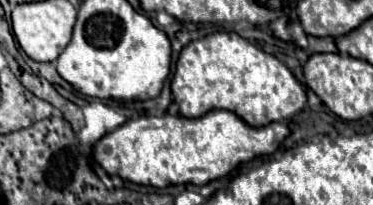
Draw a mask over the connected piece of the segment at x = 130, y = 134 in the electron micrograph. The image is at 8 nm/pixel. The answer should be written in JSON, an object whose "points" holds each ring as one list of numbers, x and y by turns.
{"points":[[223,109,209,111,195,119,181,115,139,115,105,133,97,141,95,165,99,165,107,175,117,175,121,179,159,189,187,183,205,185,213,179,229,175,239,163,273,153,289,131,291,129,285,121,269,123,265,127,251,127,235,113]]}

